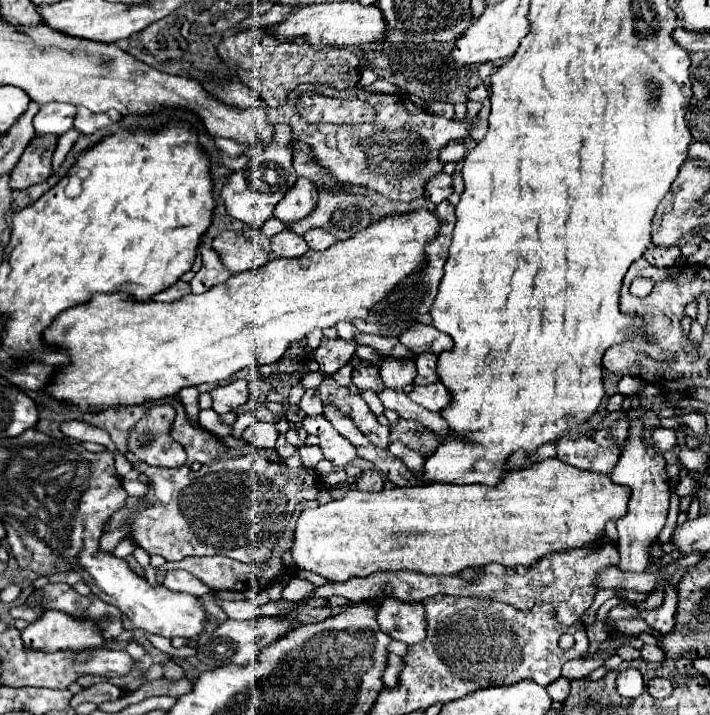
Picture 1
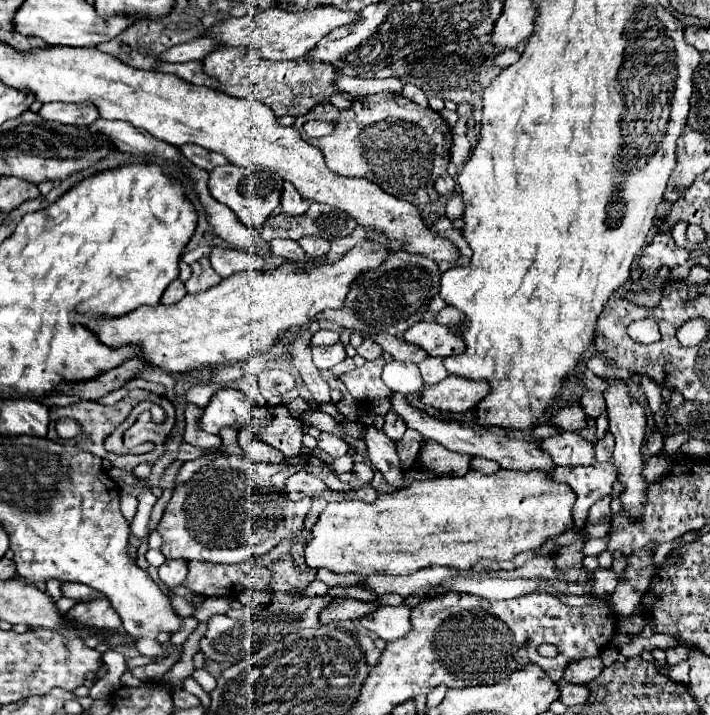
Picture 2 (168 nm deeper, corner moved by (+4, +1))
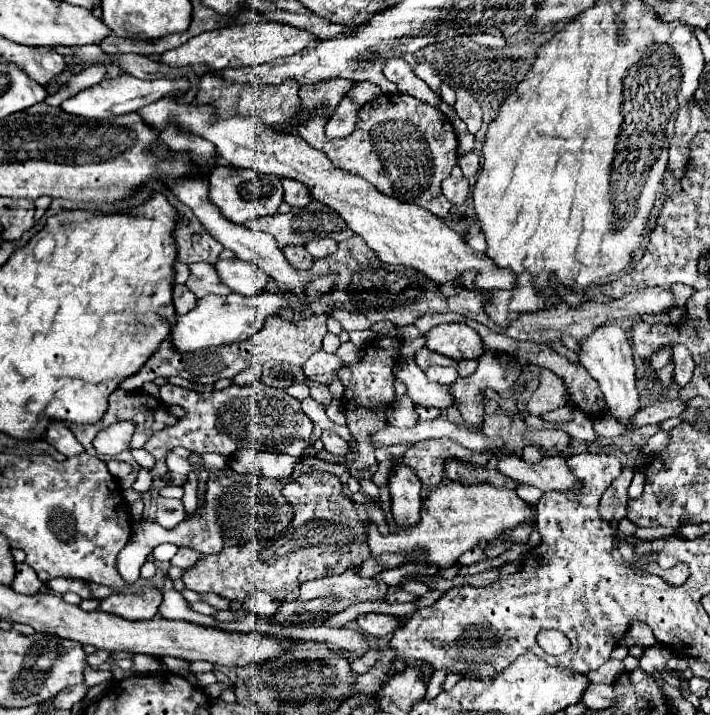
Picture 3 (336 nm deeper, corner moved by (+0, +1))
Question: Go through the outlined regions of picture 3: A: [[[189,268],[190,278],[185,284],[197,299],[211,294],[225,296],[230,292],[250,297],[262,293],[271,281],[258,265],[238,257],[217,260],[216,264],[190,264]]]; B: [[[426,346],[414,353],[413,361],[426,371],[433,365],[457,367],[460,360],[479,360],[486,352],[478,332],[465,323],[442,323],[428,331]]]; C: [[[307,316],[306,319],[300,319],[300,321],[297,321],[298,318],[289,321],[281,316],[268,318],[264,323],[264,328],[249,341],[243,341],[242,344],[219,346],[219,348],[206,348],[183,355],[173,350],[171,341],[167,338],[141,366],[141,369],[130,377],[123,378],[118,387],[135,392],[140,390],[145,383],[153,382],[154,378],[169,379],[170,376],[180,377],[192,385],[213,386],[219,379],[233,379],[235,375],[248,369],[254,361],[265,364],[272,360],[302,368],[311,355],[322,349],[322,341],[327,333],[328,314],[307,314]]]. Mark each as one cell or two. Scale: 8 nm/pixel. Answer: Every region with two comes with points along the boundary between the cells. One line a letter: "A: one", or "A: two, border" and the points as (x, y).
A: two, border (214, 264), (217, 275), (231, 291)
B: two, border (425, 347), (440, 352), (456, 362)
C: one

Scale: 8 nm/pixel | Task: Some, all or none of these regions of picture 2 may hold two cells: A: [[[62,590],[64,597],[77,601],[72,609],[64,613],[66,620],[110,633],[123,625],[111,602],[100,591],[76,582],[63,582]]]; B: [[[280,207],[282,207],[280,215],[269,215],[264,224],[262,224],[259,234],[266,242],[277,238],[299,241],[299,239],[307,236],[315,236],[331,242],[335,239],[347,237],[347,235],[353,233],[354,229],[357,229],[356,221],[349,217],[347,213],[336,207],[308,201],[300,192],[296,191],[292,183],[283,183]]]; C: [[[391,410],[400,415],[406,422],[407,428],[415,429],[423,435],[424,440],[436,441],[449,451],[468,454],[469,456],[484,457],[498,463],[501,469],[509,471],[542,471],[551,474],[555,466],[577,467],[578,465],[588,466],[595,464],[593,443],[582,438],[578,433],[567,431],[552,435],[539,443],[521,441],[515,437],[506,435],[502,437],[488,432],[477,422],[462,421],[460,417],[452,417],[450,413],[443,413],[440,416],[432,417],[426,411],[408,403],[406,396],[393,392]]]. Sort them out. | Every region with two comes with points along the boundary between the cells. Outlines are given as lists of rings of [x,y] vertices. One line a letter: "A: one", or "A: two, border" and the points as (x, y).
A: two, border (104, 597), (90, 600), (77, 602)
B: two, border (310, 202), (301, 214), (291, 215), (282, 212)
C: two, border (538, 443), (547, 454), (555, 465)

